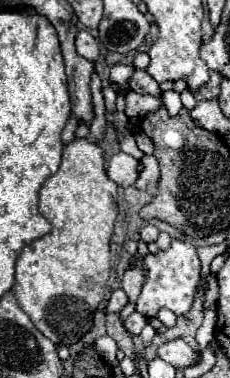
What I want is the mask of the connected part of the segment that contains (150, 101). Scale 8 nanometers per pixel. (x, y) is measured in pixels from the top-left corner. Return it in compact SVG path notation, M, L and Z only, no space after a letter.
M164 82L160 86L160 96L142 96L142 94L136 94L136 92L128 92L126 94L126 116L128 118L132 118L132 116L142 118L142 116L154 112L156 108L164 106L162 94L166 90L172 90L172 82Z

